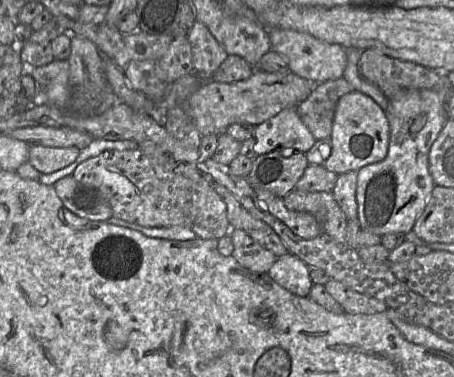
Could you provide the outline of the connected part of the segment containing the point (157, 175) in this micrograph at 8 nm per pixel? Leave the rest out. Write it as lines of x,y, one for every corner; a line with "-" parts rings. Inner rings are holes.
139,148
106,150
77,166
73,177
98,189
109,201
113,217
144,227
184,226
200,239
220,239
230,233
227,206
209,180
192,180
165,169

